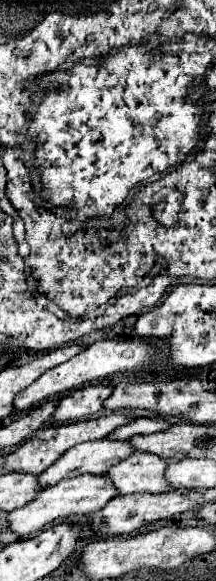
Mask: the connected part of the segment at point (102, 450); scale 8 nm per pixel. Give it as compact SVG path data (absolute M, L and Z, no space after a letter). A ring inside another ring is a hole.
M90 441L90 443L80 443L78 447L72 447L58 459L54 465L50 465L46 471L38 475L40 487L50 487L56 485L62 479L84 475L84 473L94 473L100 475L106 471L106 467L114 467L114 463L120 463L122 459L128 459L134 453L128 441Z

